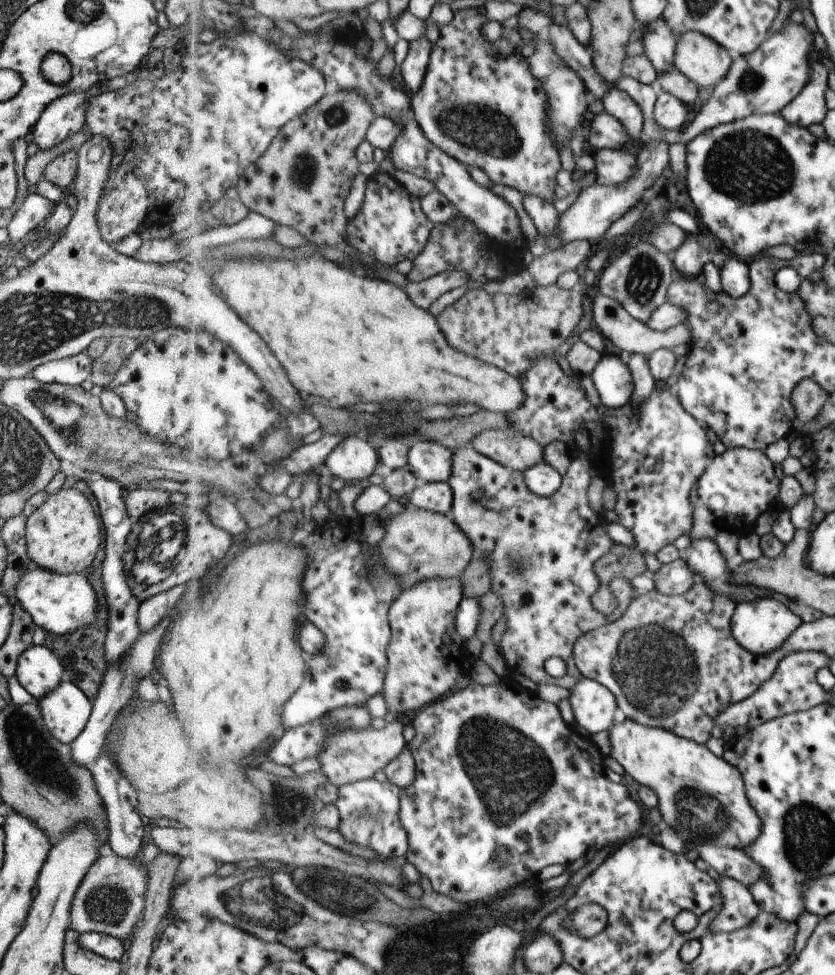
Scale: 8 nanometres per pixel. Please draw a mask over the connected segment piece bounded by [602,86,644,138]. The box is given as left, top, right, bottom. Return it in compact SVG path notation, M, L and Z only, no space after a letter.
M615 86L604 96L602 103L606 112L615 116L627 132L633 134L633 138L640 138L644 135L644 110L633 100L633 96L625 90Z

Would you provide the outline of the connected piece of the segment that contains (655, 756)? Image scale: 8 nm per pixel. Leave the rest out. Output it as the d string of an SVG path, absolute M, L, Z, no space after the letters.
M621 717L609 730L609 757L617 761L640 785L651 786L659 798L663 822L675 828L684 844L699 846L713 841L717 846L742 849L747 854L761 836L764 821L753 810L746 793L744 774L704 744L679 737L671 730L644 726Z

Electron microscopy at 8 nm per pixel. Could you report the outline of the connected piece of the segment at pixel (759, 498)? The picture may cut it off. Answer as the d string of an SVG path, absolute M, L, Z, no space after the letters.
M735 448L713 458L713 463L705 468L704 476L697 484L697 493L700 504L709 509L720 525L737 536L745 536L748 535L747 526L753 528L759 516L769 510L775 498L778 499L781 483L766 452Z

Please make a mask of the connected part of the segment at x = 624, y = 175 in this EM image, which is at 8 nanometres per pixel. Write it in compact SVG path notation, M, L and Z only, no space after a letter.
M601 150L595 154L595 162L597 162L597 176L596 183L603 184L603 186L615 186L621 182L627 182L637 167L638 154L603 154L607 150Z

